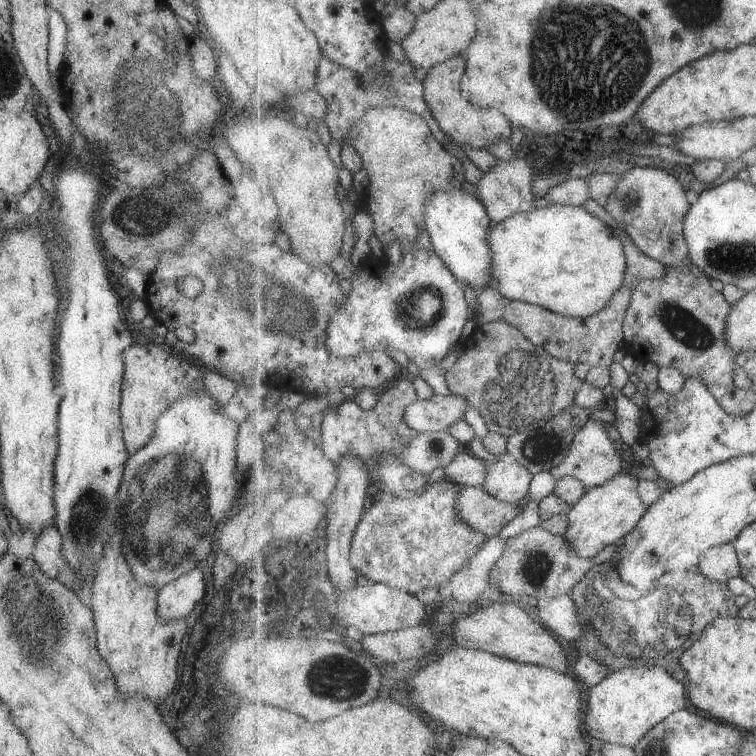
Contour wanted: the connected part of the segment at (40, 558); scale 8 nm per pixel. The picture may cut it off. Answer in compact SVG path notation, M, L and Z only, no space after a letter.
M53 525L45 526L34 536L32 544L32 559L37 563L41 572L49 578L57 580L62 585L73 590L83 601L90 606L90 590L84 585L80 586L75 581L74 572L68 567L66 561L60 555L61 539Z

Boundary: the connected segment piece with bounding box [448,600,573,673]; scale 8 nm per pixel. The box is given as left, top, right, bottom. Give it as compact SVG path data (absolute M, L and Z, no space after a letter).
M516 600L504 604L493 602L489 607L482 606L482 609L455 620L454 626L451 625L448 630L453 634L457 647L487 651L509 660L541 665L562 673L571 672L573 666L567 662L564 646L559 644L549 629L541 628L541 624L537 624L519 607L520 603Z

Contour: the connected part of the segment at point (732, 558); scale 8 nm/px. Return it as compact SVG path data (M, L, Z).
M734 542L711 547L700 558L699 567L704 575L718 583L725 583L741 574L740 558Z

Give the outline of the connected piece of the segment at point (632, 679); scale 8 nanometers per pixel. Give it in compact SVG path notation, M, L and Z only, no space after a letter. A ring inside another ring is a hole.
M629 666L611 672L594 687L590 687L587 731L604 743L634 747L662 720L689 705L687 683L676 680L662 666Z

